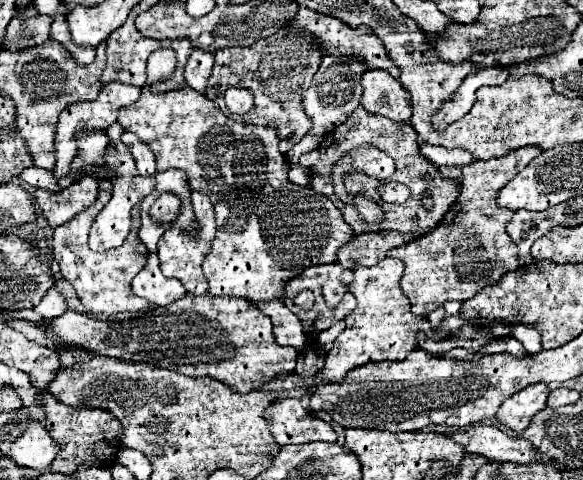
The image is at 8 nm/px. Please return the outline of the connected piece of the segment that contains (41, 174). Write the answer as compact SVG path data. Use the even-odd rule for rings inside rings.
M26 168L18 178L16 178L18 184L30 184L30 186L40 186L40 188L46 188L50 192L58 192L58 184L56 184L56 178L52 176L52 172L48 170L42 170L42 168Z

